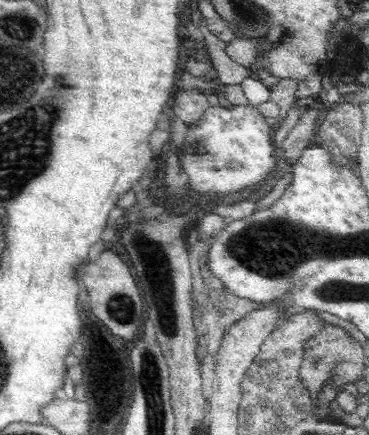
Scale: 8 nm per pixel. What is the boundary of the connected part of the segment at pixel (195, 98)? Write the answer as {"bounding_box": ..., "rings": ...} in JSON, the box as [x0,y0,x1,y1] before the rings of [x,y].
{"bounding_box":[171,88,210,130],"rings":[[[182,88],[171,106],[176,117],[189,130],[198,127],[196,123],[201,121],[206,109],[210,108],[206,95],[198,92],[195,88]]]}

